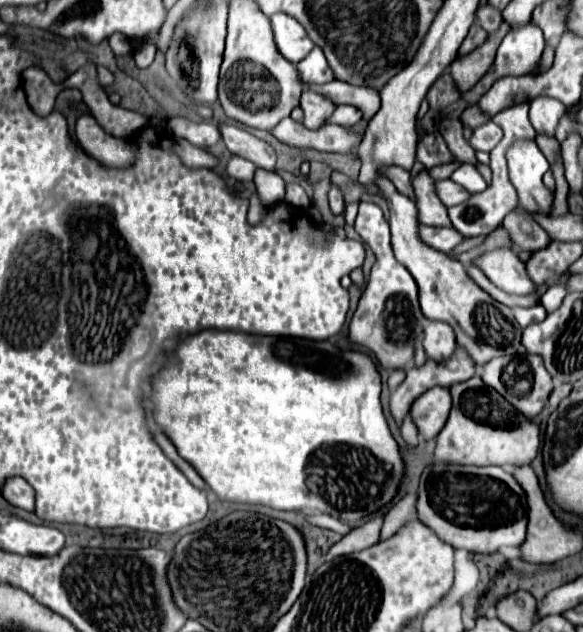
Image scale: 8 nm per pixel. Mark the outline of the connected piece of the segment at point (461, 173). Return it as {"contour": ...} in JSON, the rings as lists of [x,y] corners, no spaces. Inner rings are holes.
{"contour":[[[460,165],[452,173],[452,179],[470,193],[480,193],[486,189],[486,181],[482,179],[482,175],[474,165]]]}

